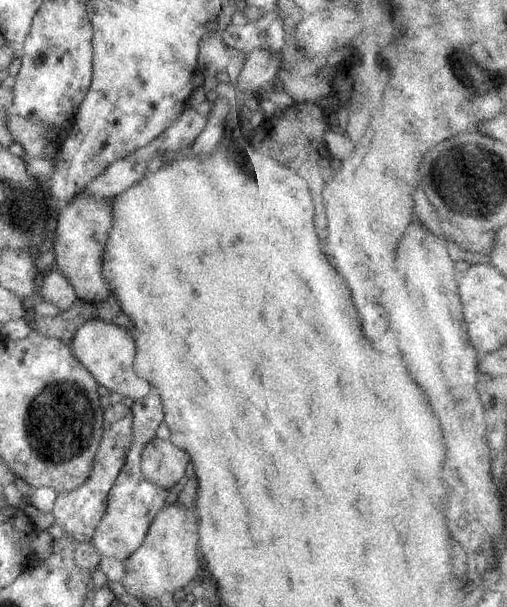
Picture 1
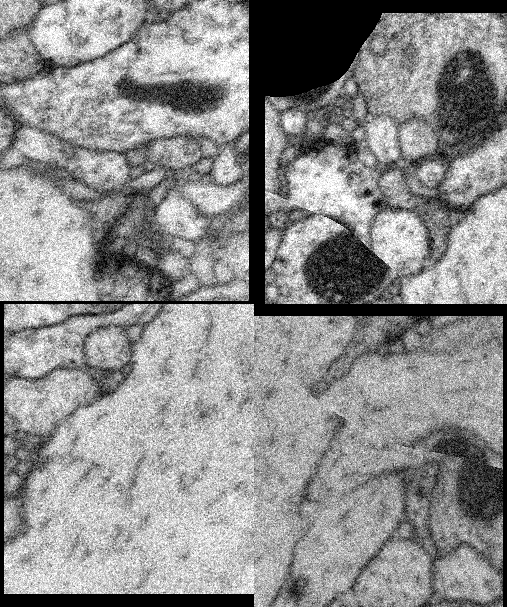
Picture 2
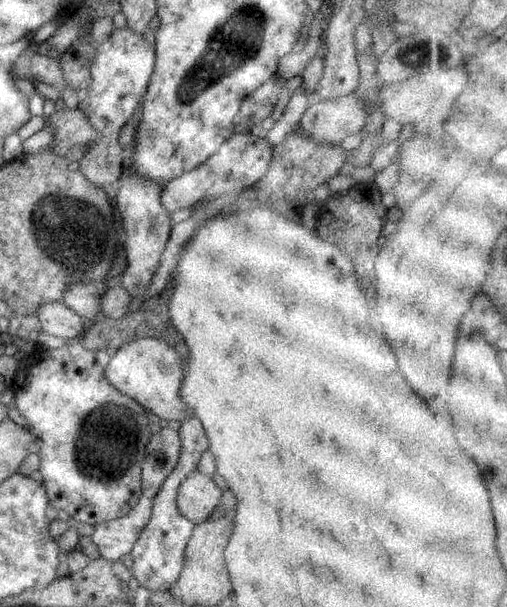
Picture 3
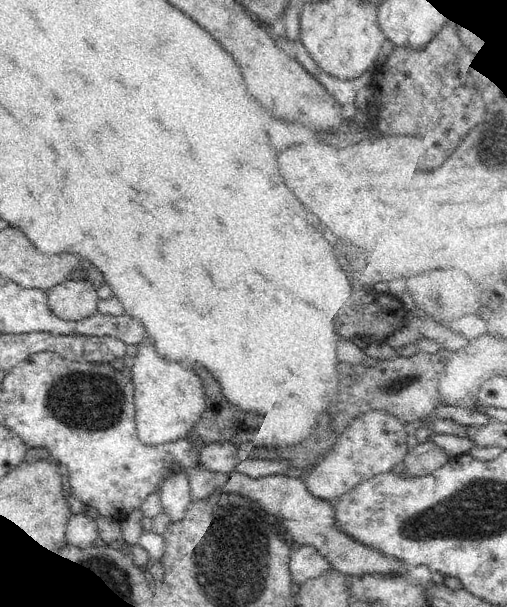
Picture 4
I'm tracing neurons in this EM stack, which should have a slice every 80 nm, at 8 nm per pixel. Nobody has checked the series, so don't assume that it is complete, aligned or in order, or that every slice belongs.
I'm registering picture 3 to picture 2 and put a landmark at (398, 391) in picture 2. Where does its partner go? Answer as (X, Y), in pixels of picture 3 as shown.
(429, 253)

